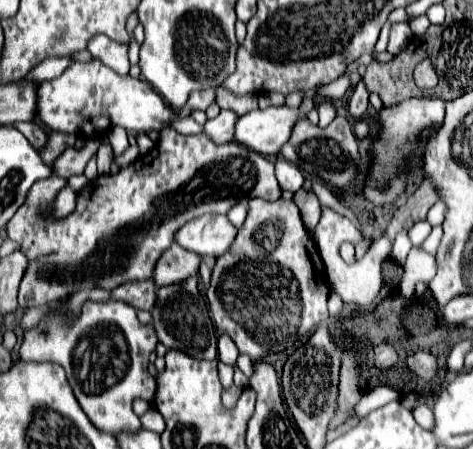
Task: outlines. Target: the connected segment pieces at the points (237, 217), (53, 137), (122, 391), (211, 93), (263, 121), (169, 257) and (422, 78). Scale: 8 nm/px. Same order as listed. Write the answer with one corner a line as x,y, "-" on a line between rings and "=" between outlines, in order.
237,203
229,213
227,213
227,219
231,221
233,227
241,227
243,221
247,217
247,205
245,203
=
49,131
47,147
43,147
43,151
39,153
43,163
51,165
67,147
73,147
75,139
77,139
75,135
67,135
67,133
59,133
59,131
=
109,299
109,301
85,301
79,319
75,319
71,323
71,327
67,327
57,317
51,319
51,323
45,325
45,333
41,333
39,329
25,333
25,341
21,345
21,359
23,361
59,363
67,373
67,381
71,383
71,389
73,389
81,409
87,413
89,421
99,431
105,431
105,433
117,433
121,429
135,429
137,431
141,427
141,423
139,423
139,417
133,413
131,403
135,397
143,397
145,401
151,401
155,397
155,389
157,389
155,379
147,373
149,353
157,345
157,335
155,335
153,327
141,325
135,309
131,305
127,305
123,301
=
209,87
207,91
193,91
177,115
187,117
197,109
207,109
211,103
215,103
215,91
217,91
217,87
=
285,105
281,107
267,107
267,109
255,109
251,113
245,113
235,123
235,141
243,143
245,147
261,153
261,155
277,155
281,145
291,137
291,129
299,119
299,109
289,109
=
171,245
159,257
159,263
155,265
153,283
157,287
163,287
163,285
185,281
187,277
199,273
199,263
201,263
199,255
195,255
191,251
185,251
179,245
=
423,59
415,67
413,77
415,77
417,87
421,87
421,89
433,89
437,85
437,73
435,73
435,69
433,69
433,65
431,65
429,59

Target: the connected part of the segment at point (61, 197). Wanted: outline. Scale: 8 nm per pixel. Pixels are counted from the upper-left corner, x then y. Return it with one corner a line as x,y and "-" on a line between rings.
67,185
67,187
63,187
59,193
57,193
57,197
53,199
53,215
57,217
57,219
63,219
63,217
67,217
73,209
75,209
75,191

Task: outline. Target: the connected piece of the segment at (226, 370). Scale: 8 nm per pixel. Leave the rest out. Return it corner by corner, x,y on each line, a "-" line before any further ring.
219,363
219,381
221,381
223,389
231,387
233,385
233,367
229,367
225,363

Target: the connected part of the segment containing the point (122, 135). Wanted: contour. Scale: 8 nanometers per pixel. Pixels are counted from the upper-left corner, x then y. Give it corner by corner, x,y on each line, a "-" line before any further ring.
113,127
111,131
109,131
109,143
111,143
111,147
113,147
113,153
115,155
121,155
125,149
127,149
127,133
125,133
125,129
121,129
121,127

